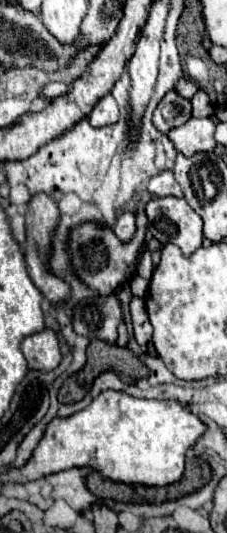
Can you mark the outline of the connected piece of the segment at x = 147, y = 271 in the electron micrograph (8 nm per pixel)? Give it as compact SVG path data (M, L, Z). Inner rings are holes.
M145 249L145 253L139 257L139 267L137 267L137 273L141 275L141 277L145 277L147 281L151 279L151 275L153 275L153 263L151 263L151 253Z

